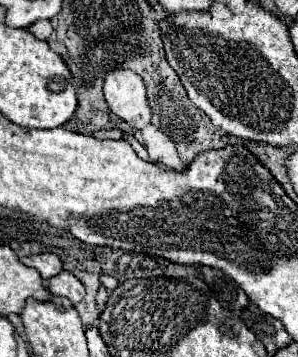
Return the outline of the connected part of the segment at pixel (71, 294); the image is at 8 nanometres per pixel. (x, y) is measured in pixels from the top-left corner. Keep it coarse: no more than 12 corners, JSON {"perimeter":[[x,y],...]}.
{"perimeter":[[70,271],[48,281],[54,295],[68,297],[74,305],[86,295],[84,285]]}

